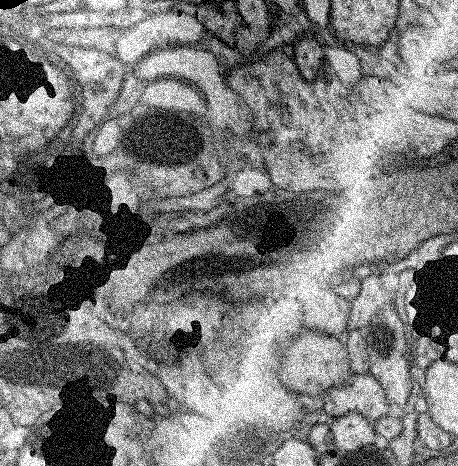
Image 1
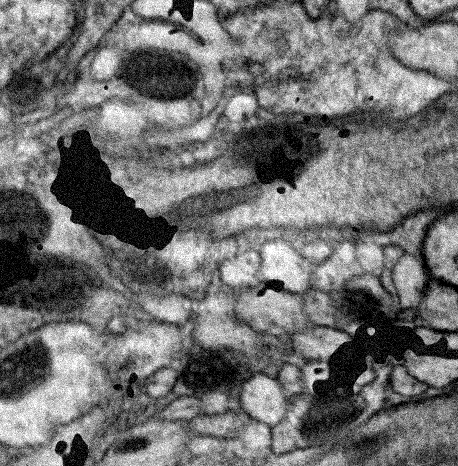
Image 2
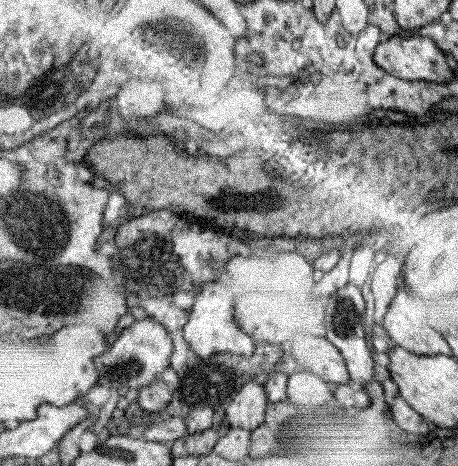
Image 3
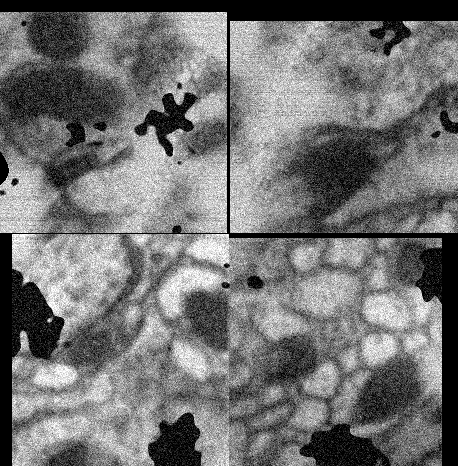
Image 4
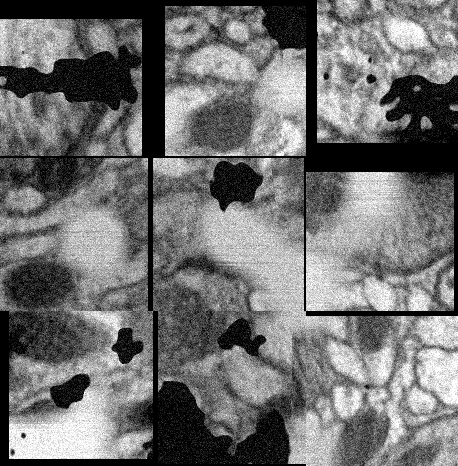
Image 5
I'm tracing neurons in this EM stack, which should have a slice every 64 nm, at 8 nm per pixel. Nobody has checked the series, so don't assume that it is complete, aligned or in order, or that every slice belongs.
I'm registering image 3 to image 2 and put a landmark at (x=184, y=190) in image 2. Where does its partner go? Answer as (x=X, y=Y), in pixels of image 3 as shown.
(x=187, y=185)

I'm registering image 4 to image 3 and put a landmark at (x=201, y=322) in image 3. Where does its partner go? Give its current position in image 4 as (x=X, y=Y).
(x=273, y=317)

